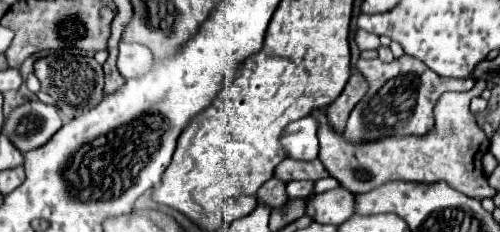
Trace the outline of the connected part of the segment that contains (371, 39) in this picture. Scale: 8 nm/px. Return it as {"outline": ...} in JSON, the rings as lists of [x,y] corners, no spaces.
{"outline":[[[358,30],[354,40],[356,40],[360,50],[376,50],[380,46],[380,38],[376,34],[370,34],[370,32],[364,32],[364,30]]]}

